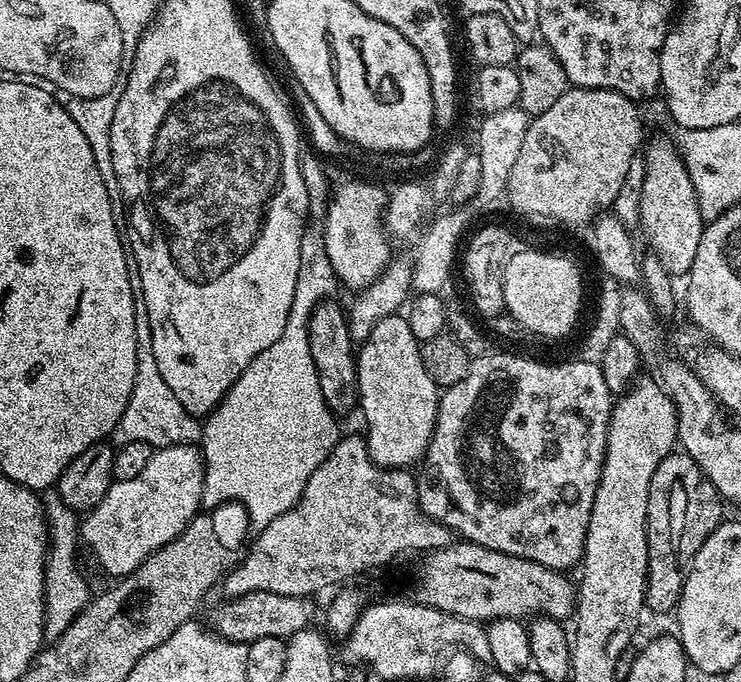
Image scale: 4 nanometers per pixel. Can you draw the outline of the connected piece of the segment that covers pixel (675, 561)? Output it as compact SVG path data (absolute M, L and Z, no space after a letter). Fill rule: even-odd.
M673 450L658 462L658 470L650 478L648 503L648 585L644 602L649 613L671 613L679 604L692 560L702 542L721 524L723 507L719 490L704 477L694 458Z

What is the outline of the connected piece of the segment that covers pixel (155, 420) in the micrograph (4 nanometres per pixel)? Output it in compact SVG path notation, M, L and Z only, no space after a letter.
M124 243L122 254L126 254L126 278L130 278L130 294L134 294L134 338L136 339L136 381L130 394L130 402L126 402L126 410L120 419L120 425L114 429L110 437L113 445L119 446L126 442L146 442L152 449L165 448L175 444L195 445L202 436L202 424L197 417L191 416L174 398L174 390L166 386L162 374L158 374L158 362L154 362L154 342L150 330L150 318L146 310L146 294L142 294L142 278L138 274L138 258L134 258L134 246Z

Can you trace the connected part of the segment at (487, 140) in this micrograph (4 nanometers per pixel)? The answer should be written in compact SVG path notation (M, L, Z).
M518 106L483 117L480 133L476 136L476 144L480 147L478 155L482 162L478 190L473 194L471 200L460 206L464 208L452 208L449 212L442 213L432 225L429 223L423 229L424 237L421 238L420 245L416 248L416 258L414 257L412 265L412 287L417 293L435 292L440 294L445 291L444 283L447 282L448 275L452 272L452 263L455 260L457 263L458 249L461 247L466 233L477 223L475 220L479 218L480 211L490 207L499 196L501 199L508 191L510 170L514 170L514 161L522 150L529 119L528 112Z

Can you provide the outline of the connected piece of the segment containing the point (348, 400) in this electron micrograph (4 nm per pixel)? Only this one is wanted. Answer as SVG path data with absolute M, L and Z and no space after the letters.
M325 298L313 309L308 320L308 341L310 342L310 358L314 358L314 366L318 370L318 386L322 386L322 398L333 416L343 418L347 412L356 412L358 393L356 390L356 358L354 343L351 338L345 309L340 309L332 301Z

